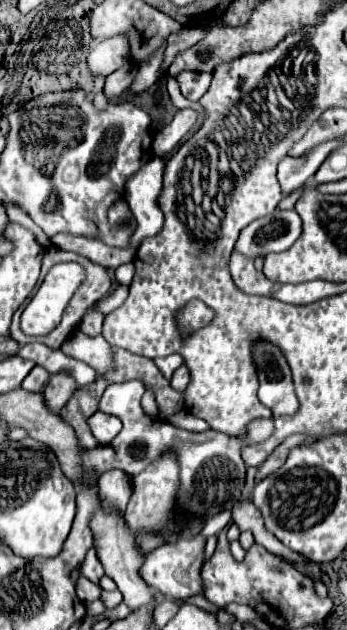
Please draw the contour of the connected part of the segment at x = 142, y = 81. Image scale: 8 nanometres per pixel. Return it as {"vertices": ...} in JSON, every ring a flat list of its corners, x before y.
{"vertices":[[164,47,150,59,150,63,138,67,138,73,136,73,136,77,134,77,132,85,130,85,132,93,146,91,158,81,158,73,160,73,160,65,162,65,162,53,164,53]]}

